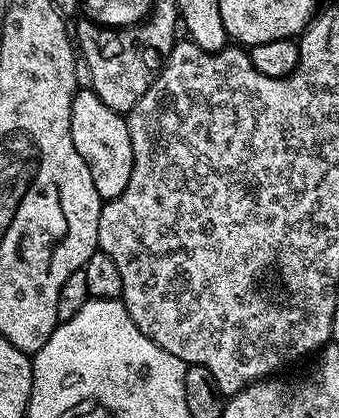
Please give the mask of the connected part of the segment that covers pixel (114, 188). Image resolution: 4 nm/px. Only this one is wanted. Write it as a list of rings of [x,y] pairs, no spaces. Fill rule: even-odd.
[[[90,87],[80,88],[71,104],[71,134],[77,155],[85,159],[89,175],[93,175],[93,187],[104,202],[122,196],[129,187],[129,177],[133,175],[133,143],[129,139],[126,116],[101,103],[101,99]]]

